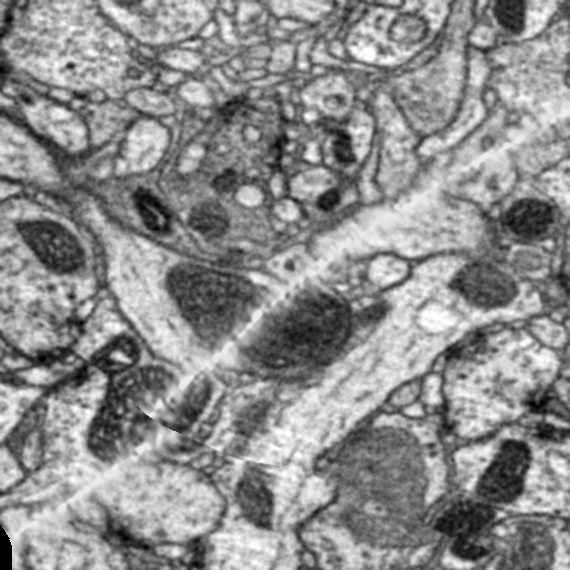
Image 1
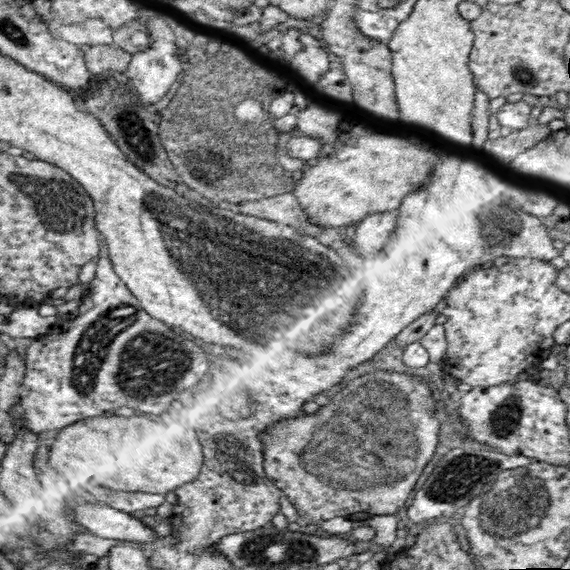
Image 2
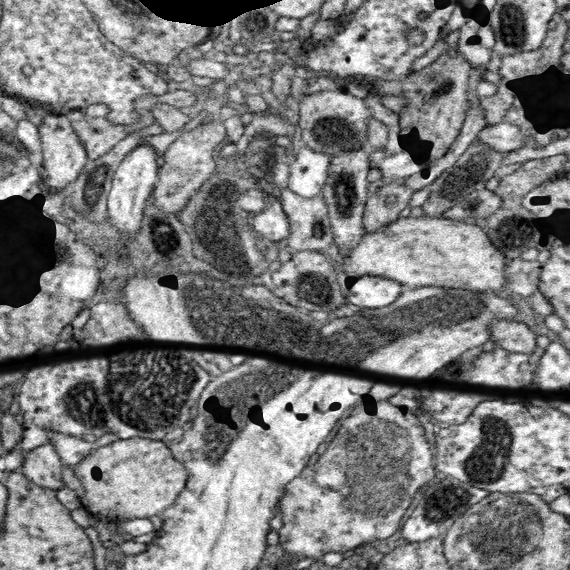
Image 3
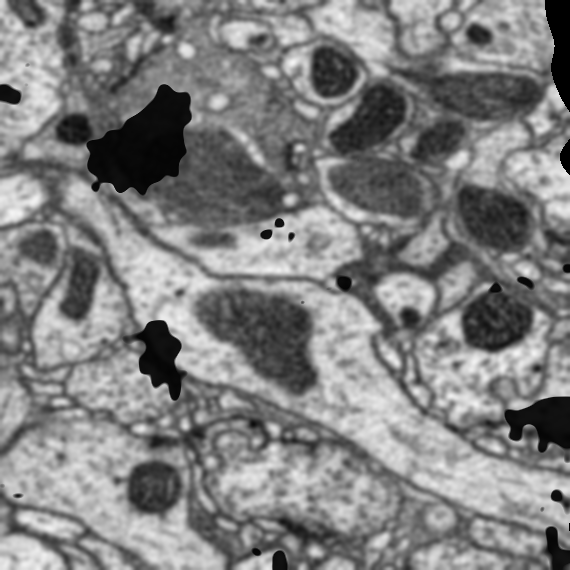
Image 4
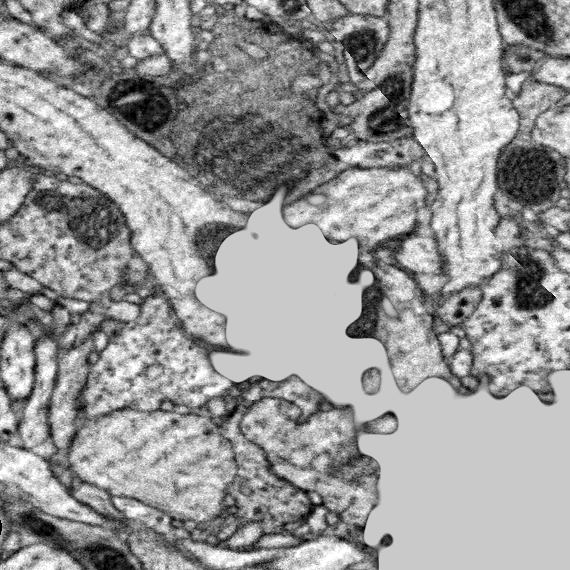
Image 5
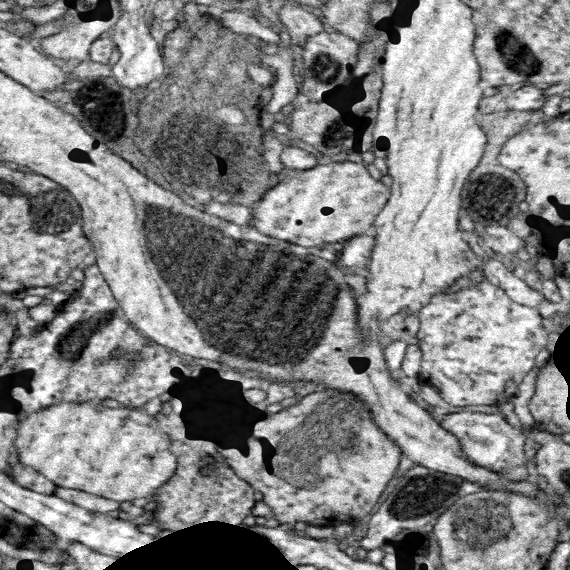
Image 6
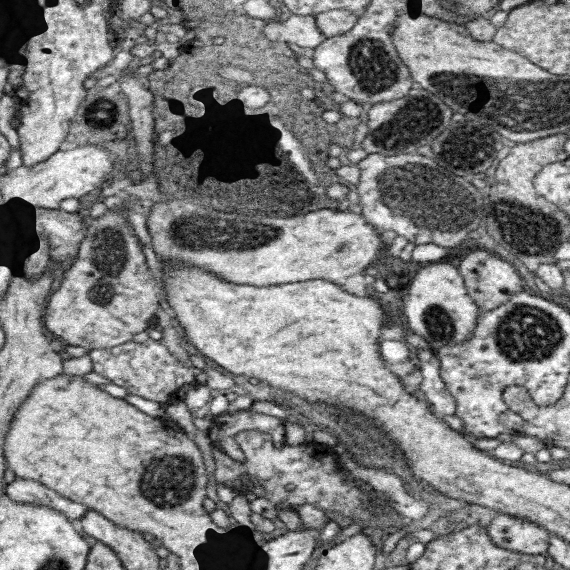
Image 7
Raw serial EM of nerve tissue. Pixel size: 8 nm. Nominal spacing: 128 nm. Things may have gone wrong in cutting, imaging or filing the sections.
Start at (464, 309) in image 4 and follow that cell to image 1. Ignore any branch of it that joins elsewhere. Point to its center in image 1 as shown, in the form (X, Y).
(494, 382)

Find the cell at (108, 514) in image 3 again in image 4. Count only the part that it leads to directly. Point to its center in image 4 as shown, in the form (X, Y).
(134, 491)

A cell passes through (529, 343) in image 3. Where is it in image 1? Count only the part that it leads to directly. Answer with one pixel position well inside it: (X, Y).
(554, 336)

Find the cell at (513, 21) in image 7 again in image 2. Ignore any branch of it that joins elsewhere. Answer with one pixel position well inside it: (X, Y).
(519, 48)

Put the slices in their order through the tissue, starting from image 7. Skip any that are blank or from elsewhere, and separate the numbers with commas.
7, 4, 5, 6, 2, 1, 3

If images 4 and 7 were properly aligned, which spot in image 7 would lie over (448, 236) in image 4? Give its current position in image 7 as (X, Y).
(475, 243)

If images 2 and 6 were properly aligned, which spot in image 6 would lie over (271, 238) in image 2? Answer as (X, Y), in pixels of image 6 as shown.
(253, 250)

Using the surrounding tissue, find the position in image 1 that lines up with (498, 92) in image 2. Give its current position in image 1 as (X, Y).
(515, 116)

